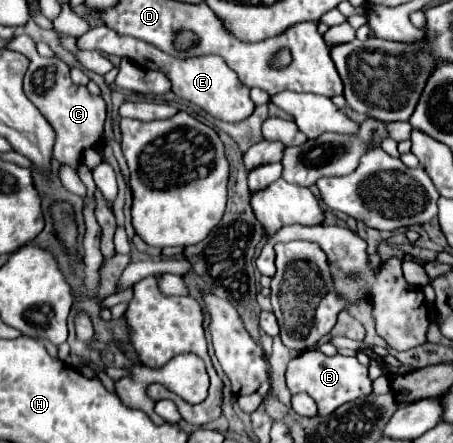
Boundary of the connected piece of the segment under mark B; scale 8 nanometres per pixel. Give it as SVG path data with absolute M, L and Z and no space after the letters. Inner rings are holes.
M312 350L304 356L296 356L290 360L288 370L286 370L286 384L292 394L310 394L316 404L318 404L318 414L328 416L332 414L338 406L352 402L360 396L368 396L372 392L372 380L368 378L368 366L360 364L358 358L348 358L348 356L324 356L320 350Z

